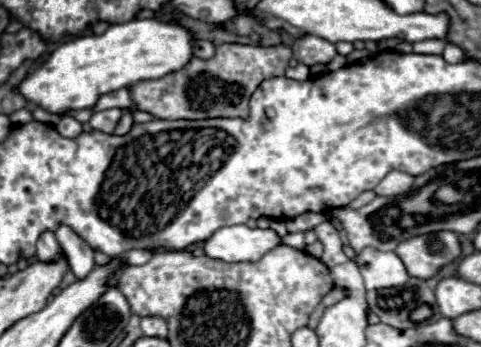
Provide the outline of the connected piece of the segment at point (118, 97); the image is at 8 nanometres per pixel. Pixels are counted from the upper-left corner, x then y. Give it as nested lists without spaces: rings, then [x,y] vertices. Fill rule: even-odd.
[[[118,89],[114,93],[108,93],[104,97],[100,97],[100,101],[96,103],[96,111],[104,111],[104,109],[112,109],[112,107],[120,107],[120,109],[134,109],[132,103],[132,95],[130,89]]]

